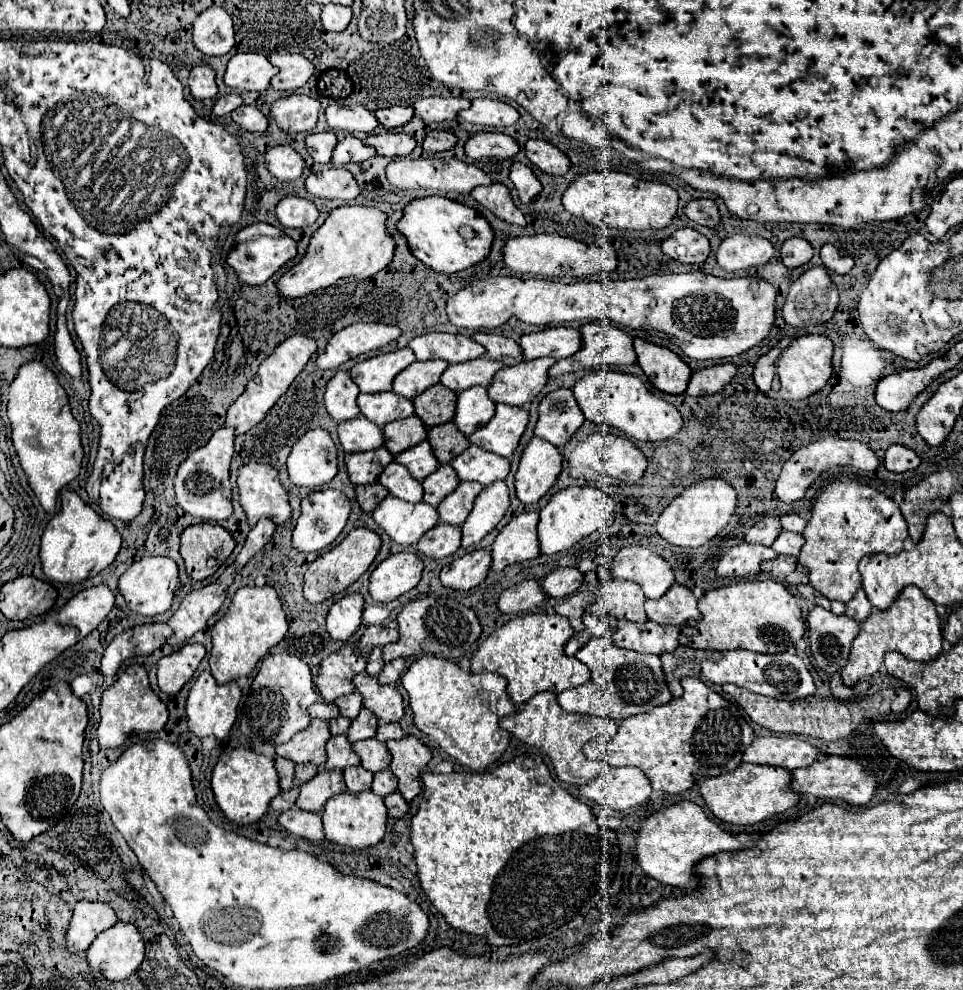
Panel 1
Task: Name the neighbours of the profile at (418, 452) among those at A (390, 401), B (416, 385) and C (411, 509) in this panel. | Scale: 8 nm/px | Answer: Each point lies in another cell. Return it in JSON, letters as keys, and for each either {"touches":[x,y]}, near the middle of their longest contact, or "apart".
{"A":"apart","B":"apart","C":"apart"}

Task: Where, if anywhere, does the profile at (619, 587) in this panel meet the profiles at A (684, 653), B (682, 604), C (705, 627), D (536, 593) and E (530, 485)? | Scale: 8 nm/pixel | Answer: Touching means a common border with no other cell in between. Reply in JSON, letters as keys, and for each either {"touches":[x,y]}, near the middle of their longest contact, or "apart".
{"A":"apart","B":{"touches":[644,610]},"C":"apart","D":"apart","E":"apart"}

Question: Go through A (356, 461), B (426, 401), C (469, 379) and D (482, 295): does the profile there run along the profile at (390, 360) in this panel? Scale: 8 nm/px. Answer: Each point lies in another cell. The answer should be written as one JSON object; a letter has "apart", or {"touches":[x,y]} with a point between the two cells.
{"A":"apart","B":"apart","C":"apart","D":"apart"}

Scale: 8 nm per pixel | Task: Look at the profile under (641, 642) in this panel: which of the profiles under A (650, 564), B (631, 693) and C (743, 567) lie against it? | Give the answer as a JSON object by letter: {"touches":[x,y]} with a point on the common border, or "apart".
{"A":"apart","B":{"touches":[631,649]},"C":"apart"}

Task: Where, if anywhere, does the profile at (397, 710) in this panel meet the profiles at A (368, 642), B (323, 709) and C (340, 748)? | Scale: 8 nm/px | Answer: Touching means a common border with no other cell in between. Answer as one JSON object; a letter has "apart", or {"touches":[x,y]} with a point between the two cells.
{"A":"apart","B":"apart","C":"apart"}

